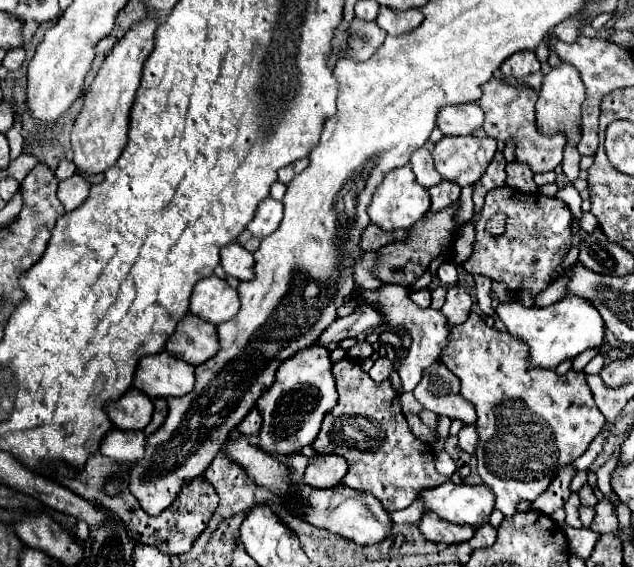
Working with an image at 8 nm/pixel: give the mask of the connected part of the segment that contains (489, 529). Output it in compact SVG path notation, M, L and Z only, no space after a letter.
M483 524L479 530L475 530L475 536L469 540L471 548L489 548L495 542L497 530L491 524Z

